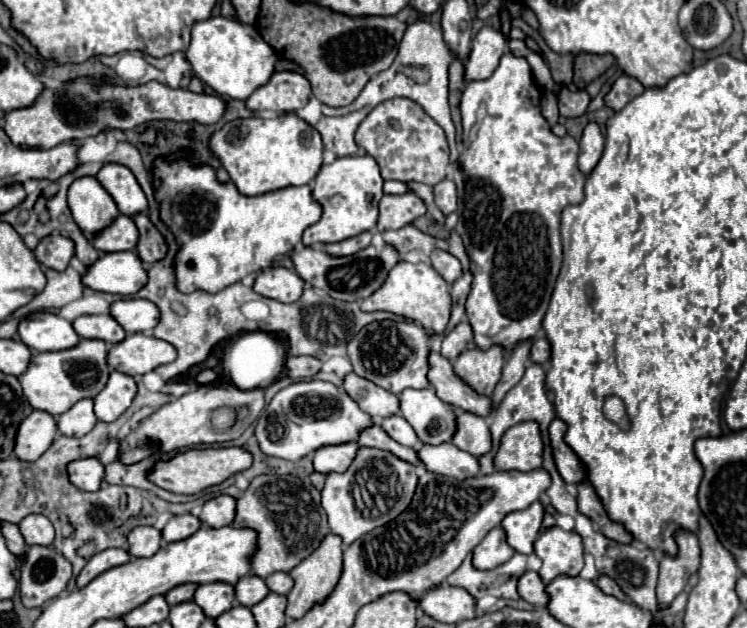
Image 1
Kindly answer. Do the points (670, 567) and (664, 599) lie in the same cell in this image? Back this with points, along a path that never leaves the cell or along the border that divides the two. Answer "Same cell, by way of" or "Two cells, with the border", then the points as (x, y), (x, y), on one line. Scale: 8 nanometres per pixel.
Same cell, by way of (665, 581)

